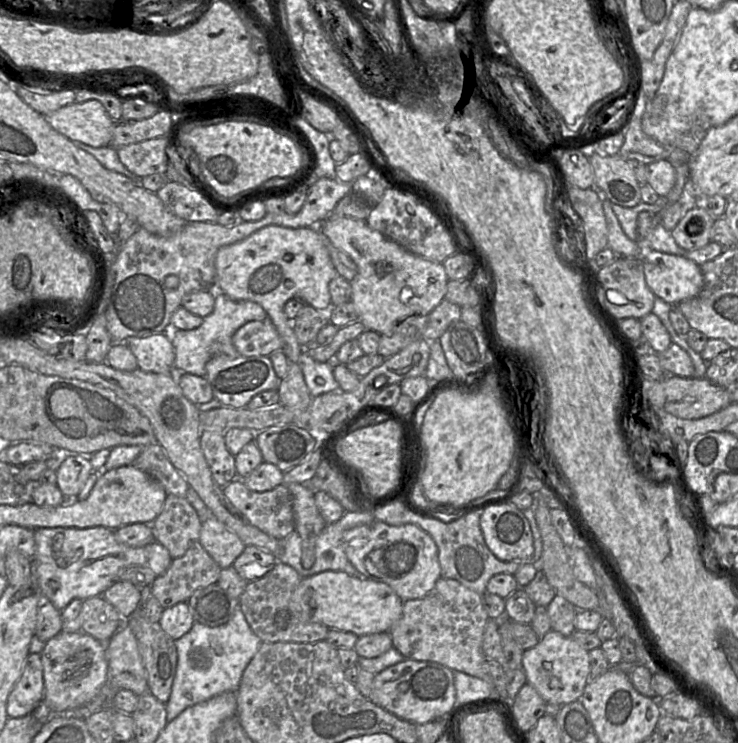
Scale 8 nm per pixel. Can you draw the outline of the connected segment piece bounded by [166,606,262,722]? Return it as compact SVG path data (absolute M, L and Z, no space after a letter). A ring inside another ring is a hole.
M238 606L225 624L210 627L194 622L188 633L175 641L177 667L171 694L166 703L167 722L186 708L207 701L225 692L237 692L244 670L262 640L252 631Z

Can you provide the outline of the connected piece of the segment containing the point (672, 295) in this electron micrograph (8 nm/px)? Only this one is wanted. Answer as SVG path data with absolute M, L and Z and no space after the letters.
M645 250L642 263L648 287L671 305L697 296L704 287L700 265L686 256Z

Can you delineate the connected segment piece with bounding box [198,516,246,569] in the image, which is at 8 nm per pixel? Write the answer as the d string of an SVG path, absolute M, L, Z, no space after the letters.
M214 516L202 522L198 541L221 569L230 567L246 546Z

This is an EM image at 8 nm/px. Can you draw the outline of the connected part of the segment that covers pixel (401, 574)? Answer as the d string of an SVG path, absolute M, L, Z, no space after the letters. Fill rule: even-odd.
M375 520L343 533L343 549L351 564L366 579L390 586L404 601L424 597L441 577L437 546L416 524L391 526Z

